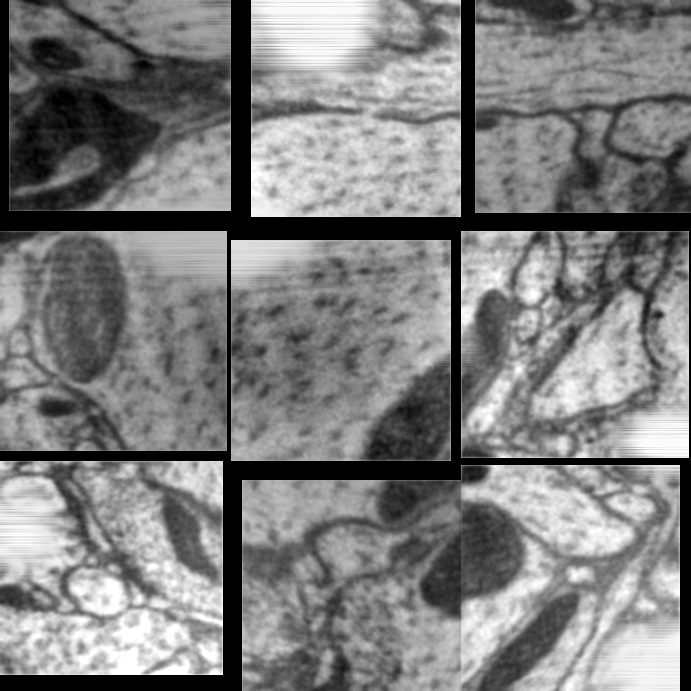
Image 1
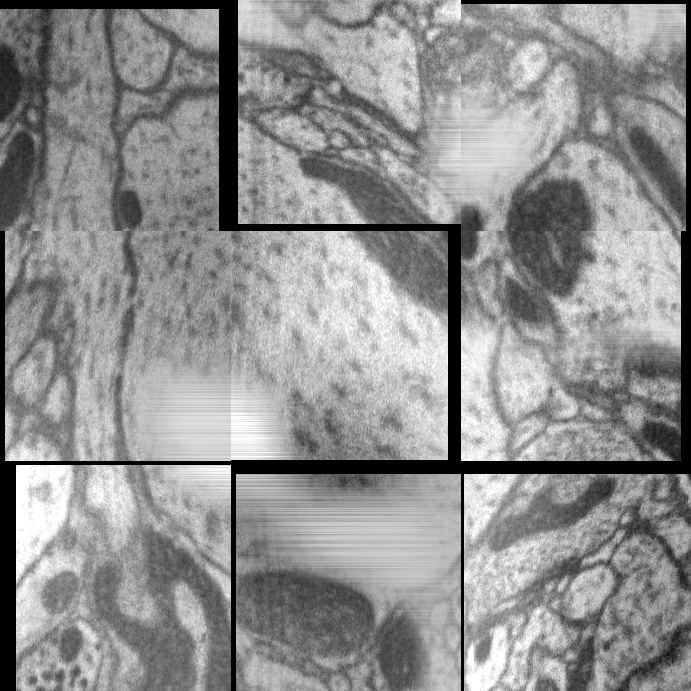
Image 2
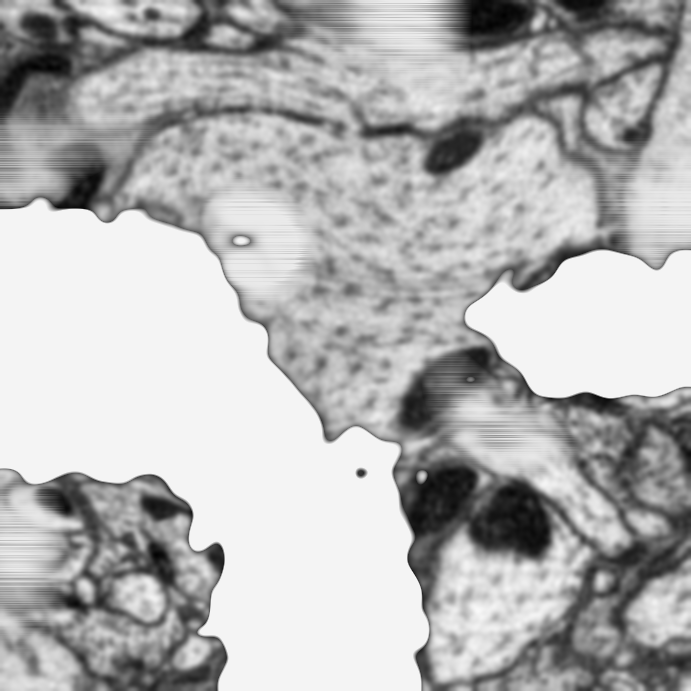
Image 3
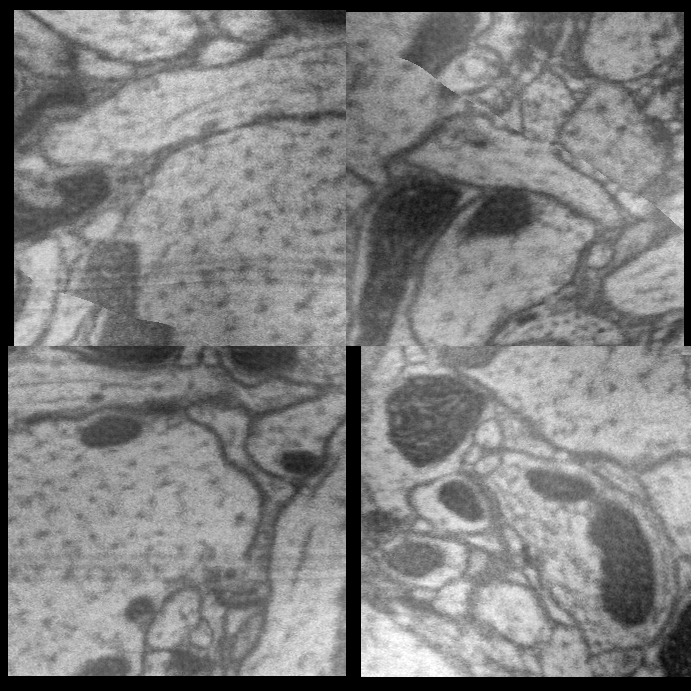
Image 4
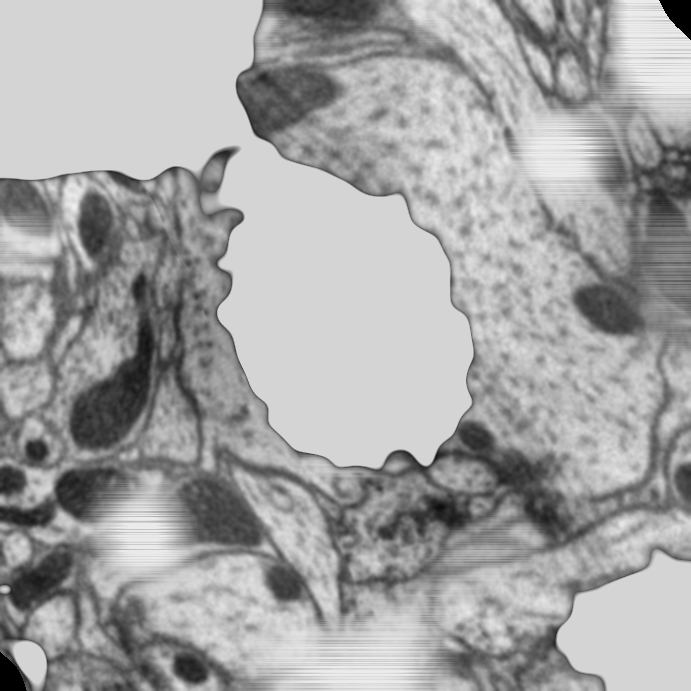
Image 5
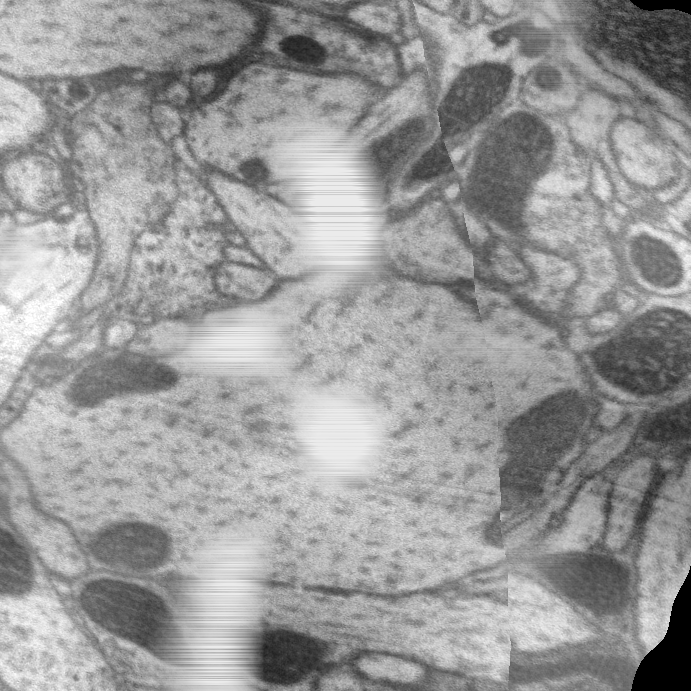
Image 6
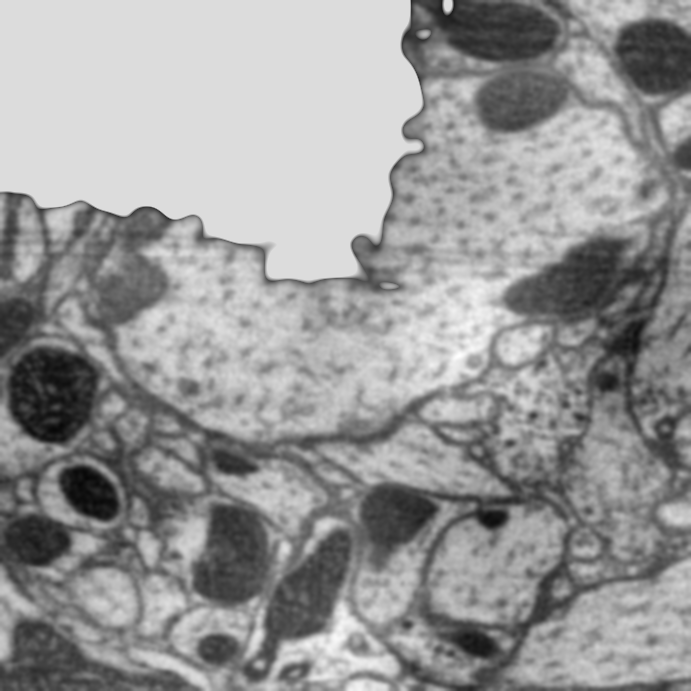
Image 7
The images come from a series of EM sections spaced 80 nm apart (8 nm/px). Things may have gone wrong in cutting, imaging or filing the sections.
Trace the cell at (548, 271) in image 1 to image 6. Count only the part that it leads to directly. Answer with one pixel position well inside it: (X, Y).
(160, 336)

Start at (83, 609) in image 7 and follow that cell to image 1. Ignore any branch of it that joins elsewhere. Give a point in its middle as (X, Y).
(99, 594)

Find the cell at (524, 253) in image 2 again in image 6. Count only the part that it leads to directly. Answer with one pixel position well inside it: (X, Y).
(273, 124)

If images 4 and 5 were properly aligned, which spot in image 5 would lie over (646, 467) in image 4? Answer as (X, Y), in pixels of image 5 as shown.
(174, 394)

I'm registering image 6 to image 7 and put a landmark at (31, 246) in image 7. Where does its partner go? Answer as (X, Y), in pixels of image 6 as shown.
(618, 492)

